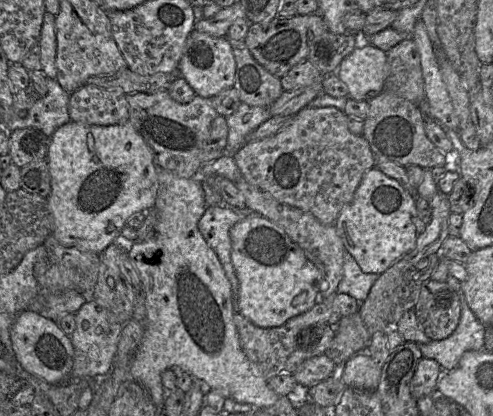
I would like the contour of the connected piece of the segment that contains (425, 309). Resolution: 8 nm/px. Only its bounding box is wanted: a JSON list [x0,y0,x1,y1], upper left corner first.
[413,279,461,340]

